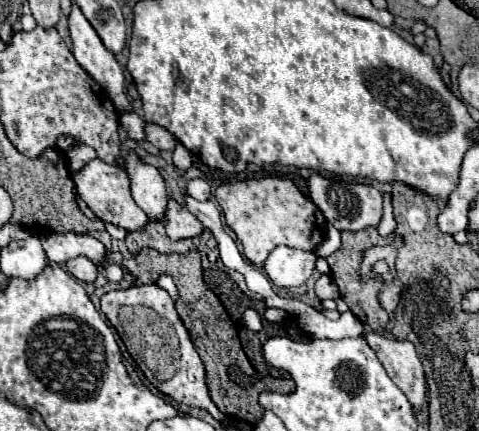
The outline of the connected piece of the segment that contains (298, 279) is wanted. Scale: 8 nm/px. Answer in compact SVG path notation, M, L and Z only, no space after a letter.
M277 247L267 259L265 271L277 287L299 287L303 285L315 269L315 253L291 247Z

